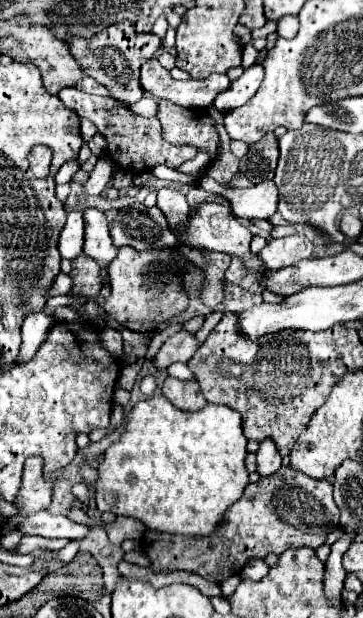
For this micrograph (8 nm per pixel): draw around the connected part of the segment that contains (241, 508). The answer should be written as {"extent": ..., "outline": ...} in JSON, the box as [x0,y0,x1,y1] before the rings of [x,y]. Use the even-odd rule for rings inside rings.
{"extent":[147,466,339,584],"outline":[[[281,466],[273,476],[263,476],[259,478],[259,482],[249,484],[243,496],[225,510],[223,522],[211,536],[181,536],[181,534],[161,534],[157,530],[147,530],[149,542],[151,540],[155,542],[155,550],[147,550],[147,554],[151,558],[153,570],[187,570],[221,584],[225,578],[239,572],[251,558],[265,558],[265,554],[269,552],[281,554],[287,548],[297,548],[297,546],[319,548],[325,542],[327,534],[333,532],[335,528],[339,528],[339,510],[333,502],[331,482],[309,478],[299,470],[295,470],[293,466]]]}

